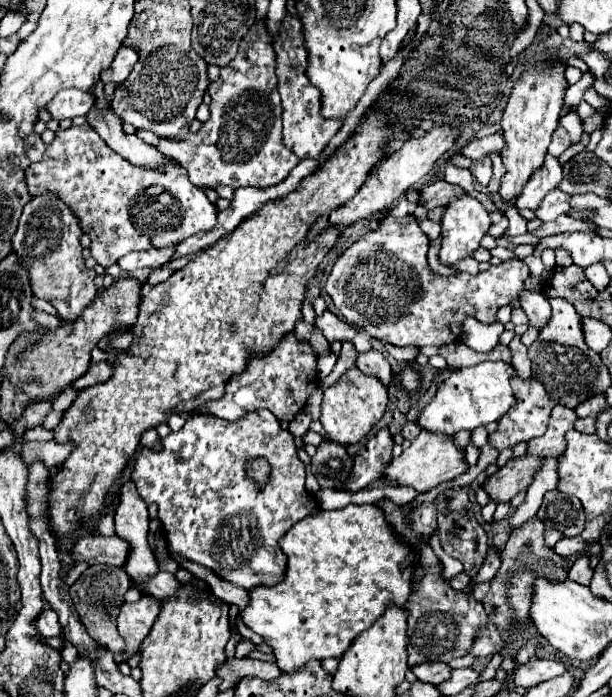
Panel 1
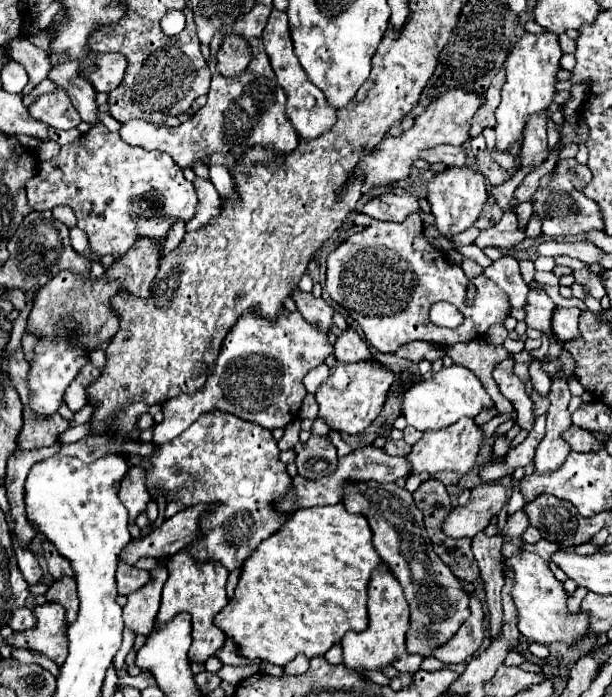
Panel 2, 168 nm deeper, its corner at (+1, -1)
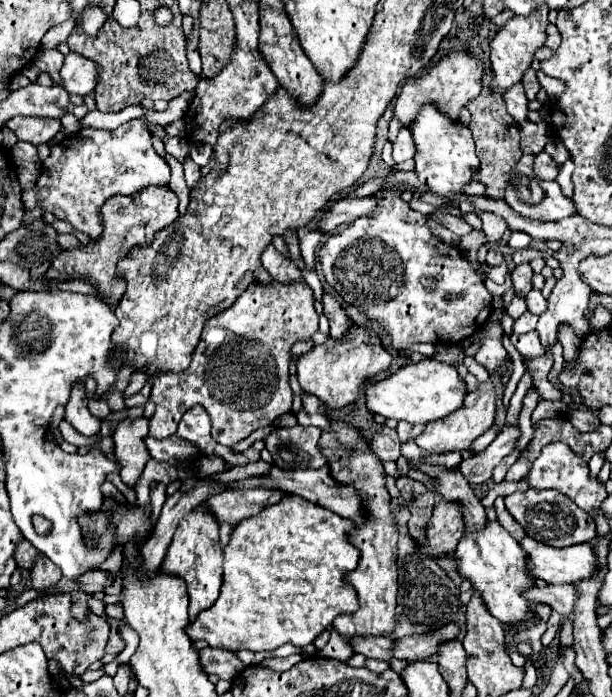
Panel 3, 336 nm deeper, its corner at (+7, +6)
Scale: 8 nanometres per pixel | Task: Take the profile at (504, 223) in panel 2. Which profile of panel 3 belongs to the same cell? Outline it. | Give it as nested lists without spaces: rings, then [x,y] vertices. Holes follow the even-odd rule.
[[[481,211],[479,217],[483,219],[483,233],[485,233],[485,237],[487,237],[489,243],[493,243],[493,241],[497,241],[497,239],[503,237],[503,233],[505,233],[507,227],[505,227],[505,221],[499,215]]]

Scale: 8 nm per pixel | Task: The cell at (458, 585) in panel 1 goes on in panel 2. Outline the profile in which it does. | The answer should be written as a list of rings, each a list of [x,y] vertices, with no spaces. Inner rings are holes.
[[[473,596],[471,598],[471,616],[467,618],[471,630],[467,630],[467,636],[453,636],[451,642],[435,648],[431,652],[431,656],[443,664],[455,664],[455,662],[469,660],[483,642],[483,636],[485,636],[483,634],[483,618],[485,618],[483,604],[477,596]]]

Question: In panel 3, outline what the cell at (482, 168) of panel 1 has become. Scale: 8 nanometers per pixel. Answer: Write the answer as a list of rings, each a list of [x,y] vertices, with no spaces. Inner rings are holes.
[[[488,71],[483,75],[479,97],[467,103],[467,109],[471,111],[471,117],[473,117],[469,129],[477,143],[477,157],[480,161],[479,171],[473,176],[473,180],[486,185],[486,193],[489,197],[503,199],[505,190],[509,186],[511,171],[513,171],[513,161],[517,163],[517,159],[523,153],[519,147],[519,125],[507,112],[502,95],[491,91],[491,81],[493,81],[493,73]]]

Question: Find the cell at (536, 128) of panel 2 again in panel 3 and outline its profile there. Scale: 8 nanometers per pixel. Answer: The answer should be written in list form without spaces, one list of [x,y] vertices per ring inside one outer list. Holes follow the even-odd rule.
[[[515,85],[511,87],[505,95],[505,105],[507,105],[507,111],[509,115],[513,115],[513,119],[517,123],[527,123],[527,113],[529,113],[529,99],[525,97],[525,91],[523,91],[523,85]]]

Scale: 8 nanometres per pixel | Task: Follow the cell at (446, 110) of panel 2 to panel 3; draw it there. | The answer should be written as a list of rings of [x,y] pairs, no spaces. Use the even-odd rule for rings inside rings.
[[[457,51],[447,57],[443,57],[435,67],[429,69],[423,77],[409,81],[403,85],[401,95],[395,99],[395,119],[409,129],[413,125],[413,119],[417,117],[417,111],[425,105],[437,107],[443,115],[447,115],[451,121],[459,121],[459,113],[467,101],[475,99],[481,91],[481,77],[483,77],[483,65],[479,59],[469,55],[467,51]]]

